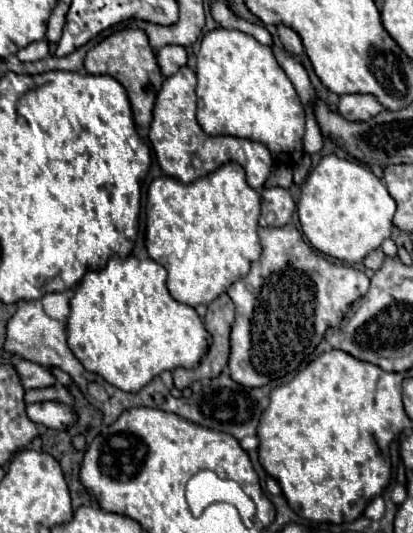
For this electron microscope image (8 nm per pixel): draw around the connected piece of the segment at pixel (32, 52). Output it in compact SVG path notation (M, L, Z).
M41 40L41 42L33 42L33 44L25 46L25 48L21 48L17 52L17 58L21 62L35 62L35 60L45 58L47 54L49 54L49 44L47 44L47 40Z

